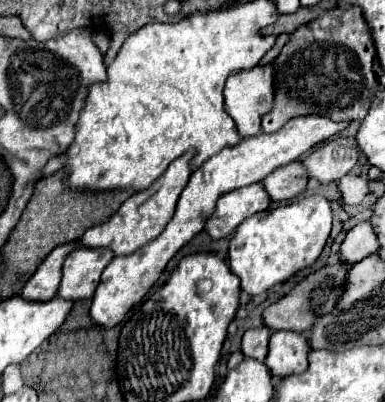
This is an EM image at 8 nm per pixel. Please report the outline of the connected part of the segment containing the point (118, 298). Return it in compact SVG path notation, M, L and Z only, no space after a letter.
M300 115L300 117L290 119L290 123L286 123L276 133L270 133L270 135L262 133L256 137L242 139L242 143L236 143L234 147L224 147L222 151L212 155L206 163L202 163L202 167L198 167L198 171L192 173L188 185L184 187L184 191L178 199L176 213L170 219L170 223L166 225L166 229L154 241L140 247L136 253L118 255L110 261L110 265L104 269L100 285L94 293L90 317L104 327L116 327L126 317L126 313L136 303L140 303L142 297L152 289L152 285L158 281L158 277L166 269L168 261L178 253L178 249L204 229L204 223L206 223L204 217L210 219L210 215L214 213L214 207L216 207L216 201L224 193L240 189L242 185L262 181L274 169L296 161L298 157L308 153L314 145L330 139L332 135L338 135L348 125L350 125L350 121L336 123L322 115Z

